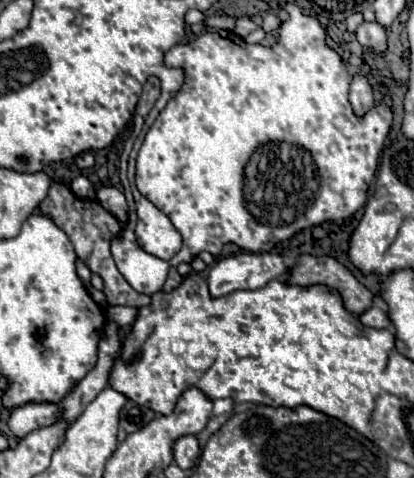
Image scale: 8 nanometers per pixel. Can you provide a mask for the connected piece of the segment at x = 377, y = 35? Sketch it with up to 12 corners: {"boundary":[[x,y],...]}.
{"boundary":[[361,23],[357,41],[383,55],[387,31],[373,23]]}

